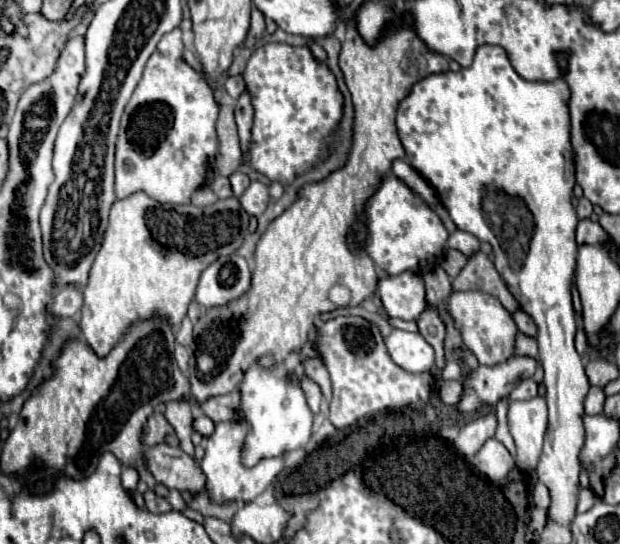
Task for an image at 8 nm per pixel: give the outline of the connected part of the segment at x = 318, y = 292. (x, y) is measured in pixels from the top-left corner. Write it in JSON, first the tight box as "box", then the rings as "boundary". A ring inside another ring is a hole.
{"box":[192,22,448,402],"boundary":[[[348,22],[346,26],[346,40],[342,44],[340,52],[340,70],[344,74],[344,82],[352,94],[354,104],[354,132],[352,132],[352,146],[348,160],[342,168],[330,172],[324,180],[308,182],[300,188],[298,198],[288,206],[278,218],[274,218],[268,226],[268,230],[262,234],[262,238],[256,244],[256,266],[252,272],[252,286],[246,294],[242,294],[236,300],[230,300],[226,306],[214,306],[208,308],[198,322],[194,324],[194,340],[196,340],[196,372],[192,374],[192,396],[196,402],[202,402],[210,396],[220,396],[232,392],[246,368],[252,362],[260,362],[264,366],[280,364],[286,360],[290,352],[300,350],[306,344],[306,334],[314,326],[316,318],[324,312],[332,312],[332,302],[328,300],[328,290],[334,284],[344,284],[352,290],[352,304],[358,306],[364,300],[372,300],[376,294],[376,266],[362,254],[350,254],[348,238],[350,222],[358,218],[358,210],[362,210],[362,202],[376,190],[378,178],[384,176],[394,158],[404,158],[406,152],[398,140],[398,134],[394,130],[394,118],[398,112],[400,102],[410,94],[412,86],[422,78],[430,74],[442,74],[448,72],[448,60],[440,54],[428,52],[424,42],[414,34],[412,28],[402,26],[398,30],[388,30],[386,36],[376,46],[366,46],[362,42],[360,34],[356,32],[354,22]],[[200,358],[210,358],[210,370],[200,372]]]}

